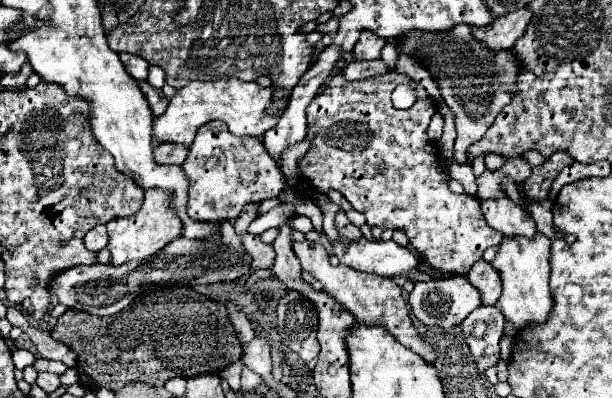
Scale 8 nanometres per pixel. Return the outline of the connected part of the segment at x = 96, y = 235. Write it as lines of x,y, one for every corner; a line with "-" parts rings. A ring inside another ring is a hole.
97,226
97,228
93,228
93,230
89,230
87,234
85,234
85,246
89,248
89,250
93,250
93,252
99,252
99,250
103,250
105,246
107,246
107,242
109,242
109,236
107,236
107,230
105,230
105,226

